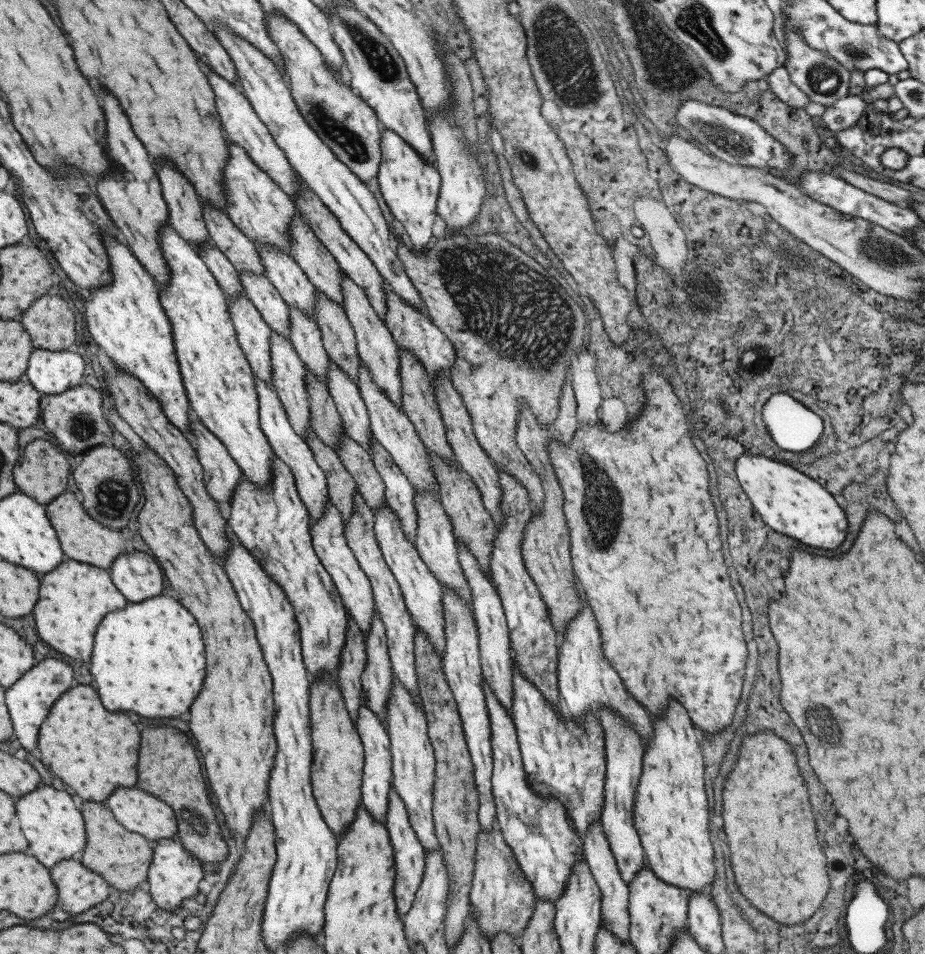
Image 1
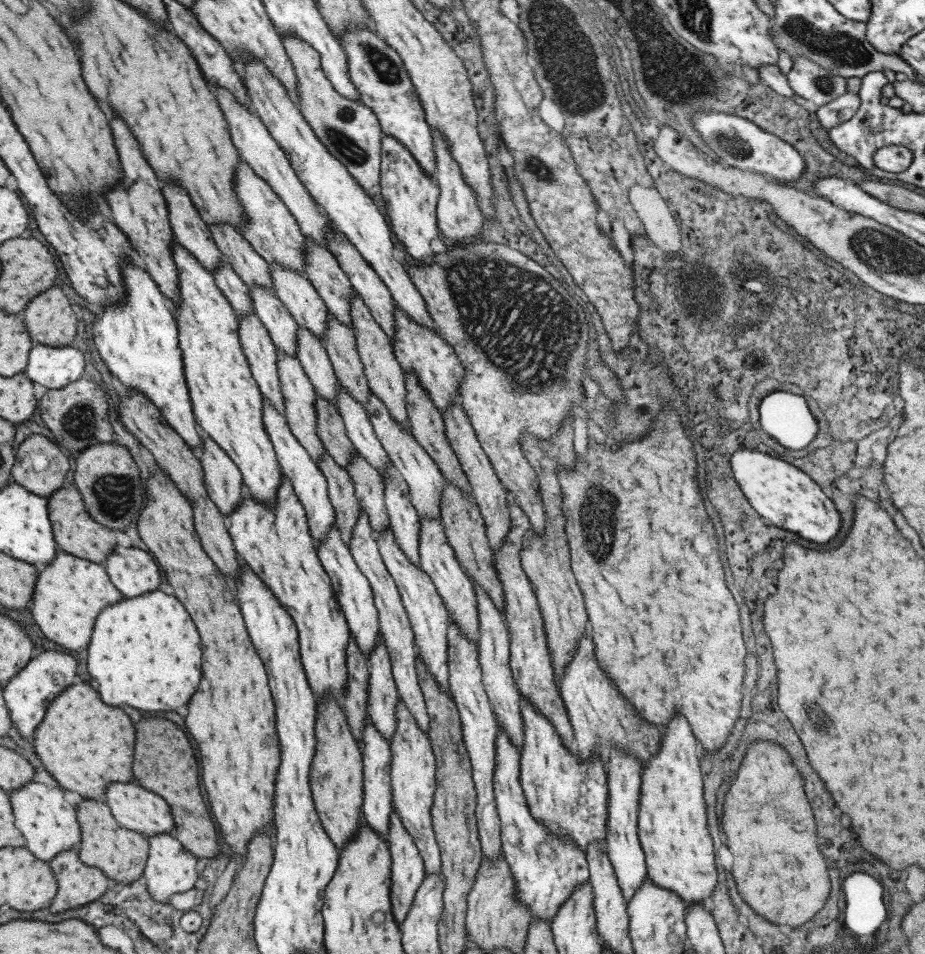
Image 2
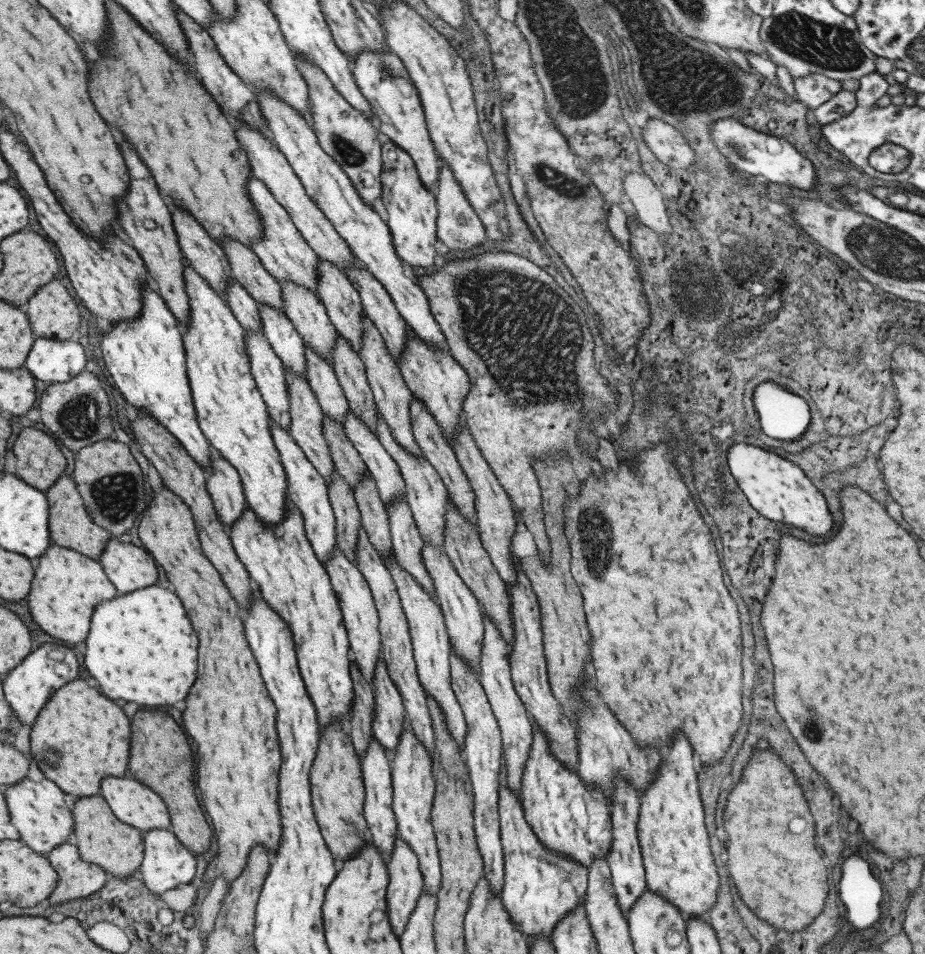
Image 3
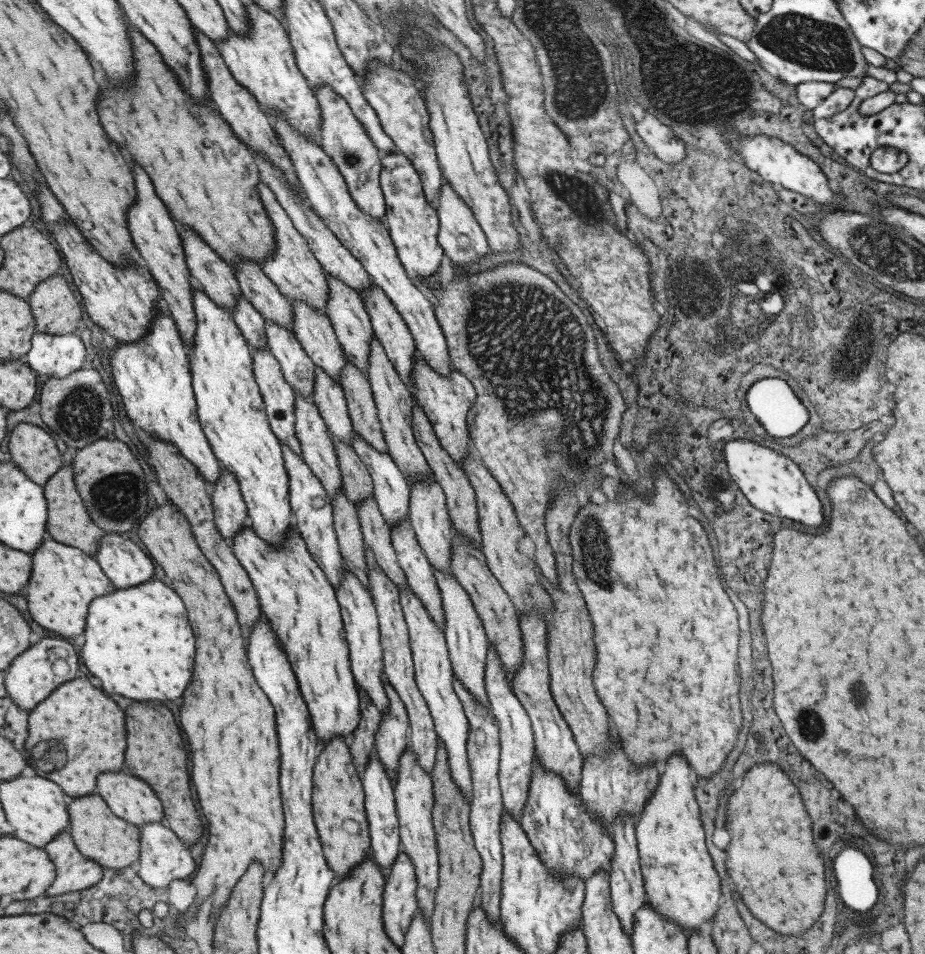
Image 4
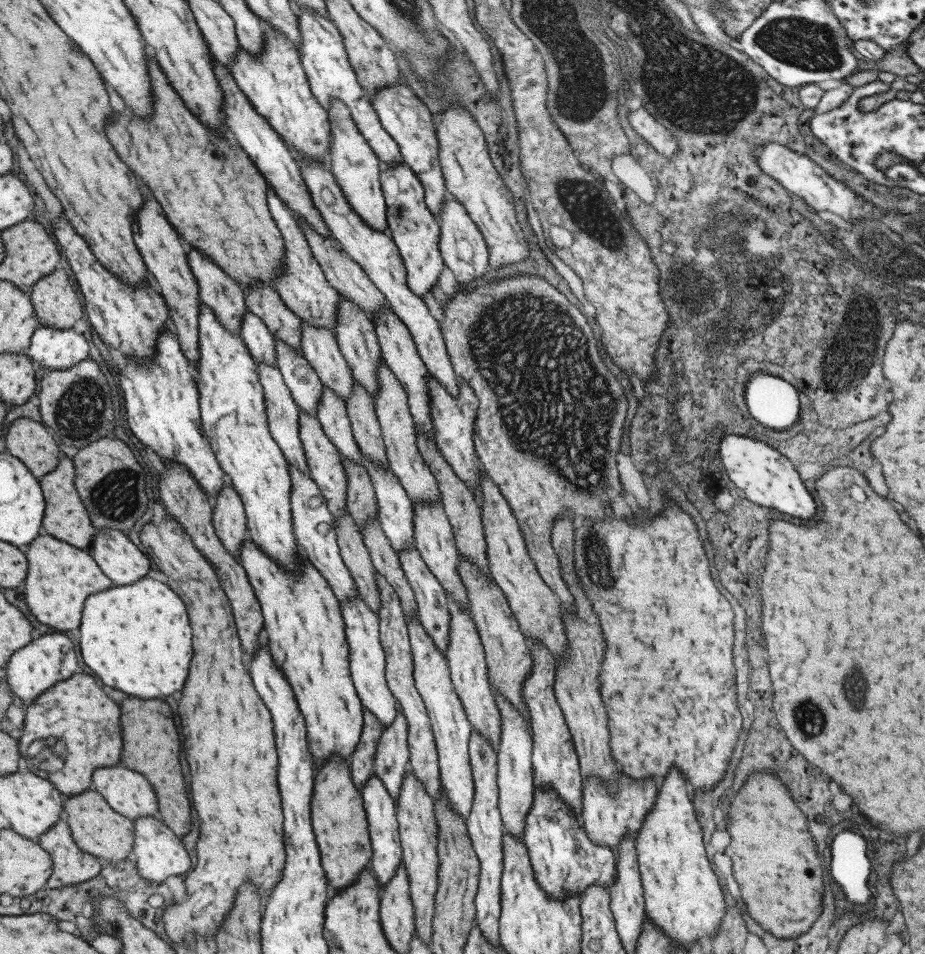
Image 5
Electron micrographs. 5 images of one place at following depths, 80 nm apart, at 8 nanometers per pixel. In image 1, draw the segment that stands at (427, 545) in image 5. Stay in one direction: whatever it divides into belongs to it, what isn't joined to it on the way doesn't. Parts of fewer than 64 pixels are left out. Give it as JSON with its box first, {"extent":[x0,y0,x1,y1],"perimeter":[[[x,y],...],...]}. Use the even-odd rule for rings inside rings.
{"extent":[357,363,438,493],"perimeter":[[[359,363],[357,369],[358,393],[364,402],[368,412],[368,423],[373,438],[391,455],[392,461],[399,467],[399,470],[406,476],[412,484],[415,493],[417,491],[438,490],[438,484],[433,476],[430,462],[426,457],[424,444],[419,440],[417,433],[407,415],[373,382],[367,367]]]}

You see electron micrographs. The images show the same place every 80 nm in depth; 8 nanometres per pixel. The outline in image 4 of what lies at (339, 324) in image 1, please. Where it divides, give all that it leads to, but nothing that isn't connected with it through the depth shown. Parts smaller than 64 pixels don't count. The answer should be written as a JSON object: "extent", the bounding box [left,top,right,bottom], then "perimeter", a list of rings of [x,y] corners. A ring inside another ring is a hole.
{"extent":[337,358,386,452],"perimeter":[[[345,358],[337,382],[342,388],[353,432],[357,433],[377,452],[386,452],[370,384],[364,374]]]}

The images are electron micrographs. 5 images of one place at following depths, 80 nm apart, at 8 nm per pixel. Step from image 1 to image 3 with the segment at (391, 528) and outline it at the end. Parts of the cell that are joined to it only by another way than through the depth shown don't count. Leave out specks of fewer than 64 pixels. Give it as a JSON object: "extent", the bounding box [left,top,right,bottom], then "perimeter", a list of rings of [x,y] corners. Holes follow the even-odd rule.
{"extent":[383,553,465,750],"perimeter":[[[391,553],[383,562],[389,572],[397,591],[403,614],[408,624],[408,633],[411,641],[411,648],[414,663],[416,664],[416,673],[426,696],[433,697],[440,706],[444,719],[446,720],[449,734],[457,743],[458,749],[462,750],[465,736],[465,721],[462,715],[459,703],[454,697],[450,687],[450,666],[448,663],[450,648],[448,646],[449,638],[444,625],[443,615],[438,603],[432,601],[430,594],[397,562],[397,559]]]}

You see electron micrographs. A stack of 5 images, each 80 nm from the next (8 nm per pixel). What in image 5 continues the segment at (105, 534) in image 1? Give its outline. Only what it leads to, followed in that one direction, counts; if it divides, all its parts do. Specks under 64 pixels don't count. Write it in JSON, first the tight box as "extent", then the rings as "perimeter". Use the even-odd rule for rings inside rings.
{"extent":[38,454,96,552],"perimeter":[[[61,454],[57,466],[51,471],[51,474],[49,474],[49,476],[51,476],[51,484],[41,484],[41,479],[38,479],[44,498],[41,533],[51,536],[56,540],[64,541],[66,544],[74,548],[79,548],[81,551],[88,552],[96,529],[90,524],[88,514],[83,504],[81,504],[79,496],[77,496],[73,482],[73,468],[74,466],[71,464],[71,459]]]}

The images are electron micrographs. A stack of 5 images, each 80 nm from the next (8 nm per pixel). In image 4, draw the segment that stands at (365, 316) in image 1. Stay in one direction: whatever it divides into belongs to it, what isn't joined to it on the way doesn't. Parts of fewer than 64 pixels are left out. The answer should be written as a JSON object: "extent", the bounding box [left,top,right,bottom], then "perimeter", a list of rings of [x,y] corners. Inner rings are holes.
{"extent":[366,337,431,484],"perimeter":[[[371,337],[370,351],[366,366],[366,379],[370,384],[370,391],[374,400],[376,413],[380,422],[380,429],[386,444],[386,452],[393,459],[397,468],[401,471],[407,484],[419,477],[430,477],[431,472],[422,452],[416,445],[411,422],[411,409],[415,402],[412,400],[410,391],[406,389],[397,371],[389,362],[381,343],[375,337]]]}

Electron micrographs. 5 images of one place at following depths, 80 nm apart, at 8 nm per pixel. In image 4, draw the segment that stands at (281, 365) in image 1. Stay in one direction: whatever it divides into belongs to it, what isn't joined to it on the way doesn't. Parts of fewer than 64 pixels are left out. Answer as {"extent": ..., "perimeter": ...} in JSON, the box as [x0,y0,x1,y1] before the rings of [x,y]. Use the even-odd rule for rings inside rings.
{"extent":[293,395,342,498],"perimeter":[[[295,395],[293,403],[294,431],[297,437],[301,454],[305,464],[311,469],[311,472],[319,479],[326,495],[332,498],[337,491],[341,491],[342,480],[337,466],[335,449],[326,430],[325,423],[315,406],[315,403],[309,397]]]}

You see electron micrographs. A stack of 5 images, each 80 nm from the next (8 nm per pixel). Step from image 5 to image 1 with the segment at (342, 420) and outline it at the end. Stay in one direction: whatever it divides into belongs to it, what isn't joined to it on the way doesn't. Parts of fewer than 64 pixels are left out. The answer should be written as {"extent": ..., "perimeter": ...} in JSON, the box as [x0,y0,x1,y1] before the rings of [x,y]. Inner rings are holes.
{"extent":[289,308,328,384],"perimeter":[[[289,308],[290,343],[298,357],[302,360],[305,370],[326,384],[328,356],[322,345],[320,331],[315,321],[299,309]]]}

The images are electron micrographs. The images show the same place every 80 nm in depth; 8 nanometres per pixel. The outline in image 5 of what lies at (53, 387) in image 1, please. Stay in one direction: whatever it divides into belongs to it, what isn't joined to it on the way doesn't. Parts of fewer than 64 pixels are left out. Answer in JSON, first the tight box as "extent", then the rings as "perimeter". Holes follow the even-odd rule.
{"extent":[25,326,89,370],"perimeter":[[[48,326],[38,327],[33,331],[30,338],[29,346],[25,350],[25,354],[32,362],[37,362],[44,370],[67,370],[70,366],[77,364],[80,360],[87,357],[89,346],[81,333],[75,333],[73,329],[55,330]]]}

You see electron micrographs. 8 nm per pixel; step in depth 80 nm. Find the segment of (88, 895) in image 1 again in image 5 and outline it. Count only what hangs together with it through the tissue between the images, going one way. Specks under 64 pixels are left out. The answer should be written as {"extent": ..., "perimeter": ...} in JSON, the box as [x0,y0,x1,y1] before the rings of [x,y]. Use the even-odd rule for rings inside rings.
{"extent":[37,810,102,888],"perimeter":[[[63,810],[58,821],[40,836],[37,843],[49,853],[52,860],[52,871],[44,884],[46,888],[61,888],[87,882],[100,873],[102,861],[83,852],[74,843]]]}

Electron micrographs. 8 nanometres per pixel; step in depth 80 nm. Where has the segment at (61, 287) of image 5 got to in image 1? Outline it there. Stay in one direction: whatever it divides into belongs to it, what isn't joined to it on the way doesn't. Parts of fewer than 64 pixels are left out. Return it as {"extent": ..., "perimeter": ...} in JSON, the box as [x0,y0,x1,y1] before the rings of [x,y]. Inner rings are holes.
{"extent":[17,294,75,352],"perimeter":[[[58,294],[36,298],[17,320],[27,331],[33,349],[53,352],[73,348],[75,316]]]}

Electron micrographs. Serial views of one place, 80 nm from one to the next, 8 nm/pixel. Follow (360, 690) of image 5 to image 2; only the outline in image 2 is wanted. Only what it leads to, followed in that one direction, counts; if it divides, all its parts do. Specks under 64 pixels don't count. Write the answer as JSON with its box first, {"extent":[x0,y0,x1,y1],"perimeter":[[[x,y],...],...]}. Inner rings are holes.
{"extent":[314,523,378,658],"perimeter":[[[335,523],[327,531],[325,539],[327,540],[314,546],[316,555],[330,580],[337,604],[344,614],[349,634],[354,636],[355,644],[359,648],[359,652],[363,654],[363,658],[369,658],[369,654],[373,652],[373,646],[377,646],[376,638],[378,635],[378,614],[372,601],[372,590],[348,552],[348,546],[339,540],[339,530],[337,530]]]}

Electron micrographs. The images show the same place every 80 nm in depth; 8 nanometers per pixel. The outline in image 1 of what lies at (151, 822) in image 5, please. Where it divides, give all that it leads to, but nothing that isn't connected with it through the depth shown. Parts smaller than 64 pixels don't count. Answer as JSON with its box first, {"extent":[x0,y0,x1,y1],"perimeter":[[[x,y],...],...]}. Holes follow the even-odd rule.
{"extent":[144,838,204,910],"perimeter":[[[162,838],[152,844],[152,861],[148,868],[144,888],[159,908],[176,910],[186,898],[192,898],[198,893],[198,884],[204,875],[201,861],[184,849],[176,838]]]}

